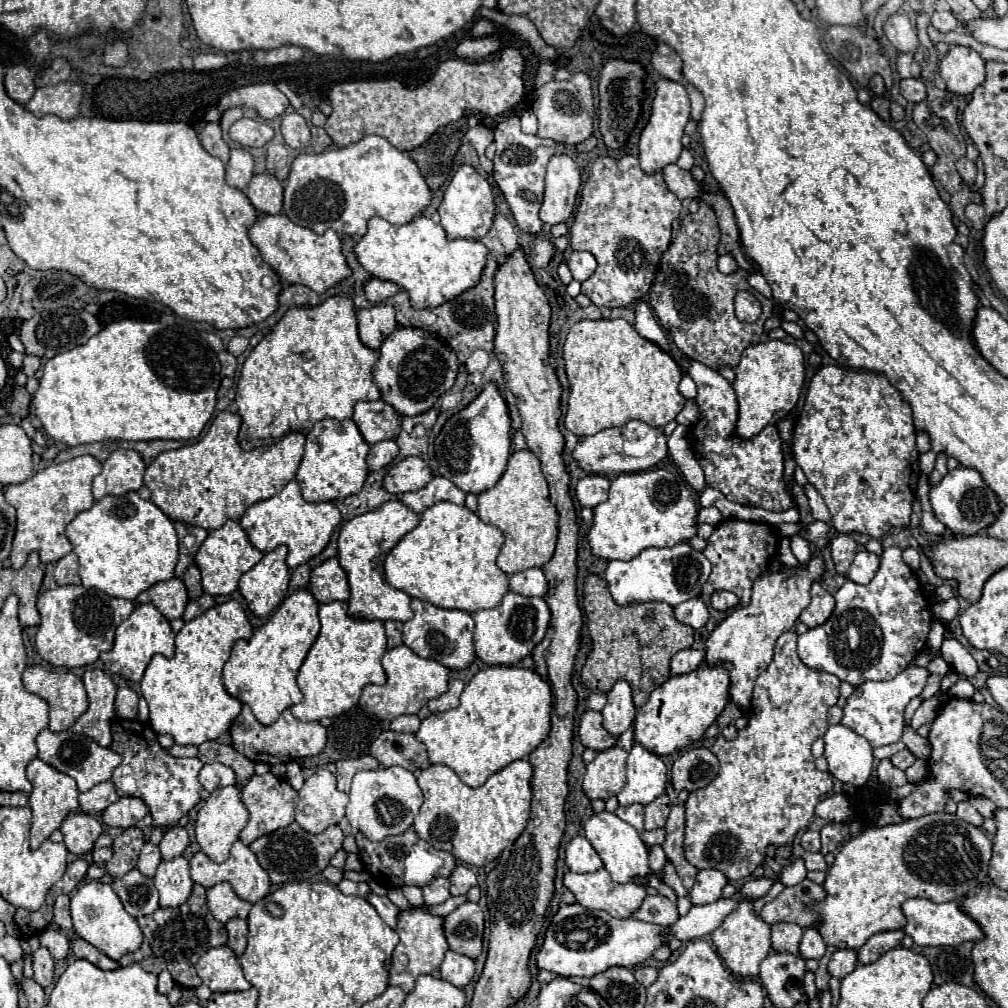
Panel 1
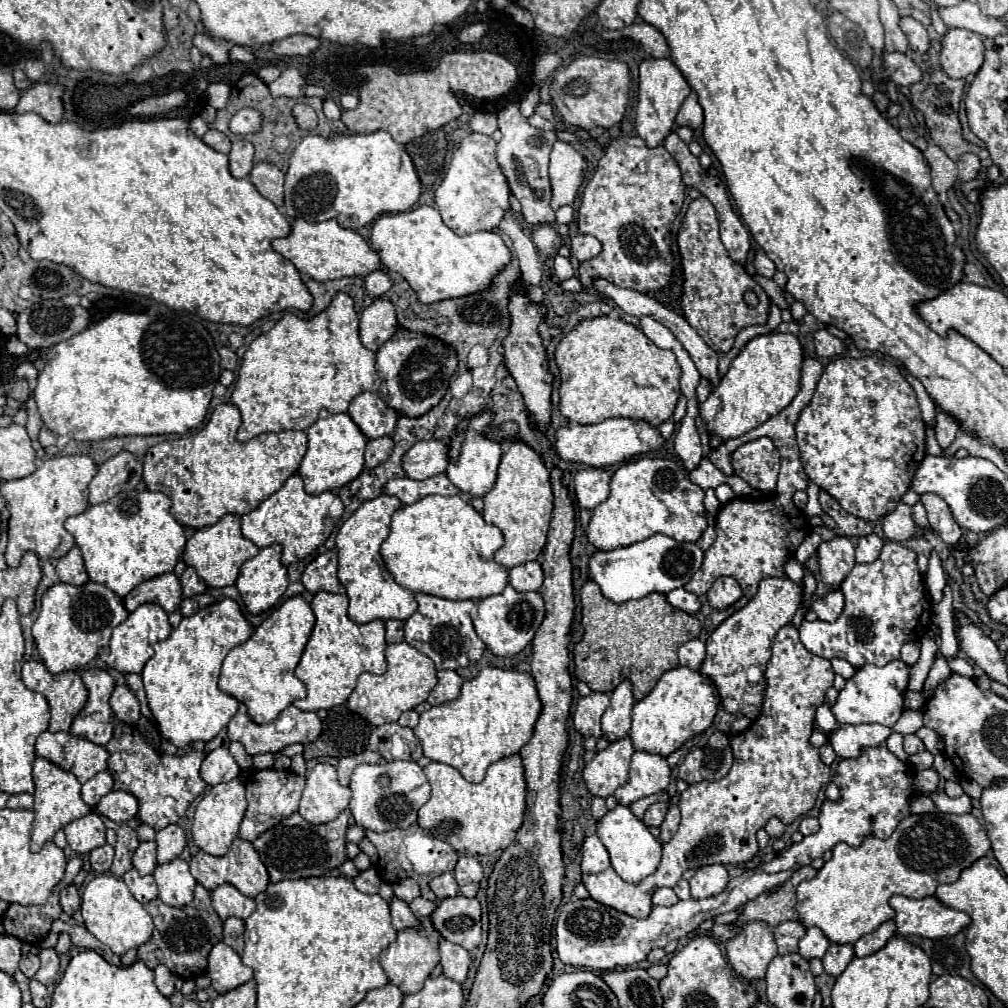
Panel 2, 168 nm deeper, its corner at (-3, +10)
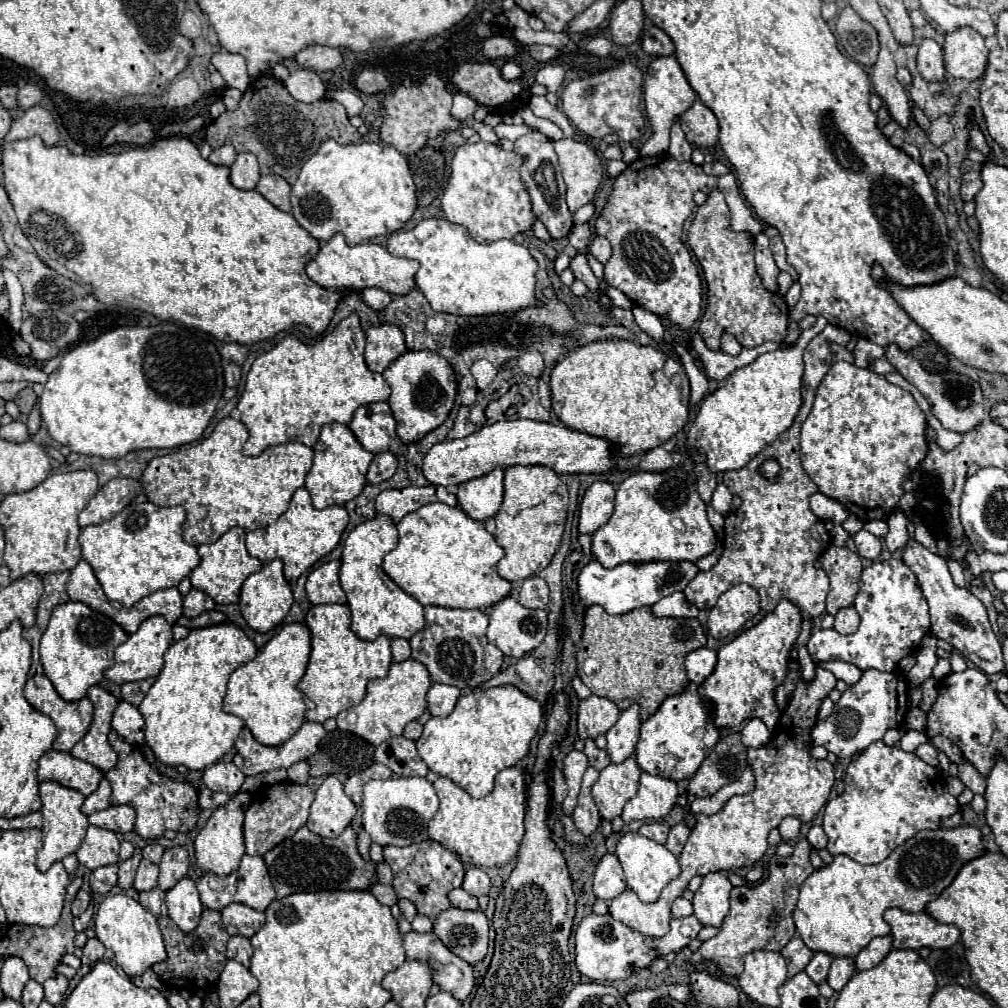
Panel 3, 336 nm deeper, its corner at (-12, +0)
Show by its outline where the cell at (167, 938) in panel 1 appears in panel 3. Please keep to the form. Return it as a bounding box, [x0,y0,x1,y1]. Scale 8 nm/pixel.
[153,909,229,993]

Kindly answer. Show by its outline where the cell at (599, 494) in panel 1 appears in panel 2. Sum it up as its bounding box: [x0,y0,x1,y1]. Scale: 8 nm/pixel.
[574,469,610,509]

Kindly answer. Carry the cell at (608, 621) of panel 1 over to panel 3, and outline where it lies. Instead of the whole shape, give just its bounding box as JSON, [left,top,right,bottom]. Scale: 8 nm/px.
[577,605,707,721]

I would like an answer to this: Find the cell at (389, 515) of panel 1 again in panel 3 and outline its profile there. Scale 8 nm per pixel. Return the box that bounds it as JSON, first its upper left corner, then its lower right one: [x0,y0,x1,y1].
[339,515,423,641]

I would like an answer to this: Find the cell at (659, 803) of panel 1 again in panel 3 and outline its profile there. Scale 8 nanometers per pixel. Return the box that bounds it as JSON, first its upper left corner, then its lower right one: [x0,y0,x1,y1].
[637,821,669,843]

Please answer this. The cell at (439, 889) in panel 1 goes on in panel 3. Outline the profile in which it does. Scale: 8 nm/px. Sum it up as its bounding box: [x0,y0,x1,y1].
[449,889,479,911]

